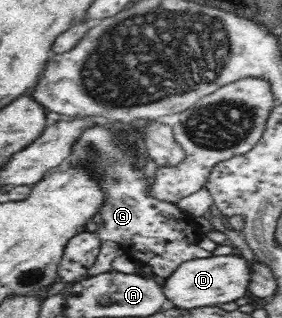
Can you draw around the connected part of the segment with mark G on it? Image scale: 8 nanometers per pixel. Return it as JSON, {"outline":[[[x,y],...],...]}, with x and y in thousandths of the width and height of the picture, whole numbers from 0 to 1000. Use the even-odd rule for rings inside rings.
{"outline":[[[340,387],[298,399],[259,447],[245,516],[294,522],[365,604],[365,632],[344,660],[362,692],[248,748],[202,849],[220,884],[245,890],[298,871],[340,830],[355,774],[376,755],[429,767],[479,824],[532,836],[539,858],[582,877],[649,824],[755,805],[702,770],[723,723],[695,682],[649,664],[628,638],[560,629],[532,607],[518,541],[489,528],[489,509],[461,497],[390,399]]]}

